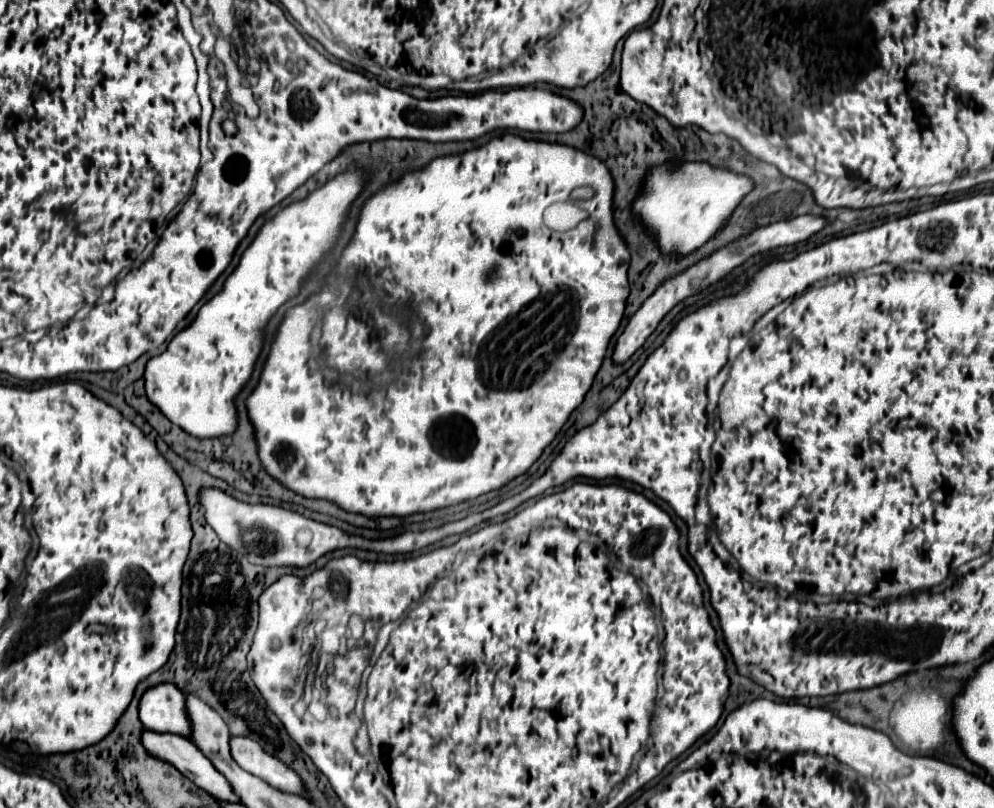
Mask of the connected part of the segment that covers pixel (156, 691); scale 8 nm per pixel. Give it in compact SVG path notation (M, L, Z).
M174 684L148 688L138 704L140 722L154 732L172 732L190 736L190 722L184 708L184 692Z

